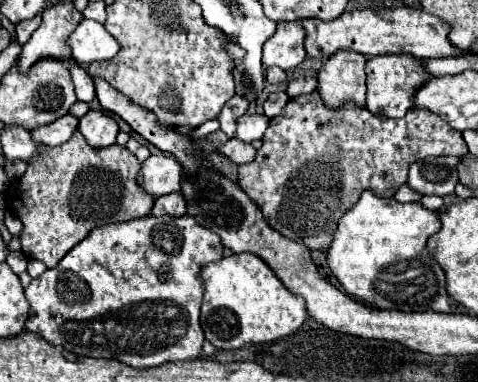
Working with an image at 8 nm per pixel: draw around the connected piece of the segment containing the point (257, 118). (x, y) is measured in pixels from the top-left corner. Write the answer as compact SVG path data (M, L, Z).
M245 113L237 119L237 139L245 141L245 143L251 143L255 139L261 139L265 129L269 125L269 119L265 115L259 115L259 113Z

